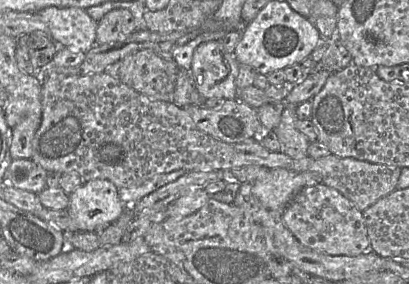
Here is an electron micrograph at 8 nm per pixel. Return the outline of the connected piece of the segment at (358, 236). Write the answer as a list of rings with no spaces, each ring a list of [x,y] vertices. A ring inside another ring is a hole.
[[[325,184],[302,188],[283,211],[282,221],[304,246],[331,256],[357,256],[370,250],[363,214],[337,190]]]

